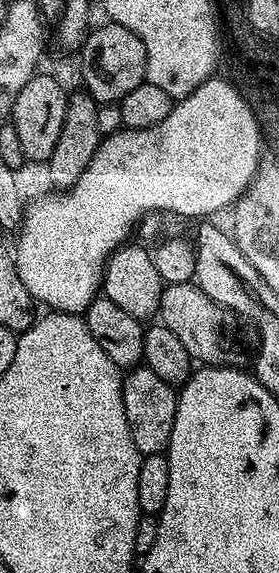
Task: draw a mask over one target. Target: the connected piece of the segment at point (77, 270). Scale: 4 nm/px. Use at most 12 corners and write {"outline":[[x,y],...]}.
{"outline":[[211,76],[160,124],[99,141],[27,205],[20,280],[81,315],[142,212],[233,207],[263,161],[238,87]]}

